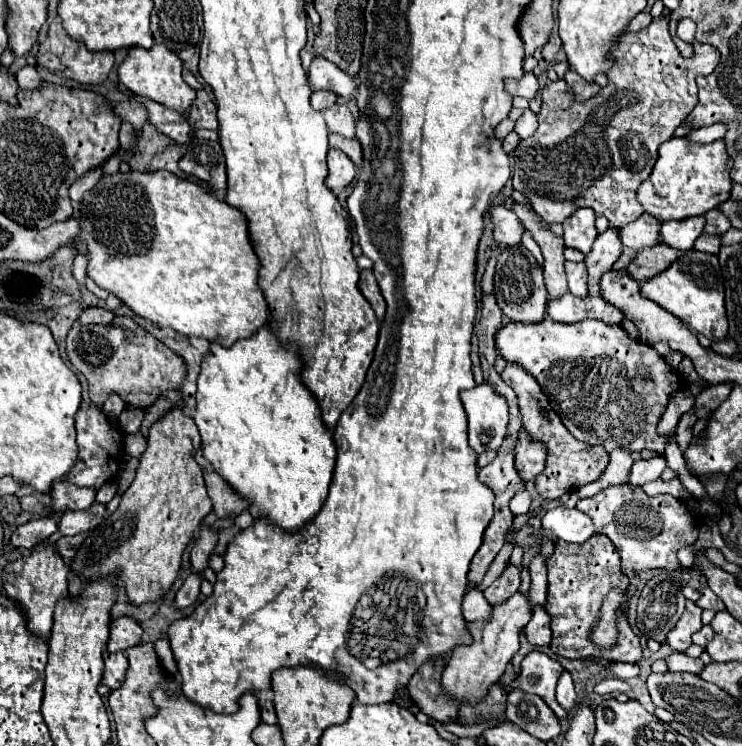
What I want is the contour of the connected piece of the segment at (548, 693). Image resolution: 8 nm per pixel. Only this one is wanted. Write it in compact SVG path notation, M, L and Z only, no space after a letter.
M532 651L522 661L520 675L508 685L508 689L522 689L526 693L534 693L546 701L546 705L556 713L558 719L566 717L566 711L556 701L556 681L564 667L550 659L546 653Z

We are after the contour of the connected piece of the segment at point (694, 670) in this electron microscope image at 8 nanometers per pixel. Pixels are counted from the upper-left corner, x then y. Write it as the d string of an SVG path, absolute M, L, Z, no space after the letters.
M672 653L670 657L666 657L666 663L668 663L672 673L686 671L686 673L692 673L692 675L700 675L702 669L704 669L704 663L700 659L692 659L686 653Z

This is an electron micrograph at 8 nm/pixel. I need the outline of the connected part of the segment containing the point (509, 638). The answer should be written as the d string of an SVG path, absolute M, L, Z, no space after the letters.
M514 593L504 603L498 603L492 607L490 619L466 623L466 629L472 635L472 643L454 647L452 657L442 673L442 687L446 689L446 693L454 695L460 701L468 699L470 703L478 703L478 699L482 699L482 695L486 693L486 687L490 687L502 677L508 661L518 651L520 647L518 635L530 621L530 617L532 617L532 605L528 601L528 595Z

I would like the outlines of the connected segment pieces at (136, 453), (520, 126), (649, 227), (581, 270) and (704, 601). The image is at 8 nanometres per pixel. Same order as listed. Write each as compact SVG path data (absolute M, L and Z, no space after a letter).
M142 433L128 435L128 437L126 437L126 441L128 441L126 453L128 453L130 457L140 457L140 453L142 453L142 451L144 451L144 447L146 447L146 439L142 437Z
M526 109L524 115L516 121L516 129L514 129L514 131L520 135L520 139L528 139L530 135L534 135L536 129L538 129L536 115L534 115L530 109Z
M644 213L640 219L628 223L618 231L622 235L622 243L636 251L642 251L644 247L656 245L660 241L660 221L656 221L648 213Z
M566 261L566 275L568 275L568 289L576 297L588 297L588 271L584 263L570 263Z
M710 587L700 589L700 599L696 601L700 609L714 609L714 611L724 611L724 603L718 599L718 595Z

